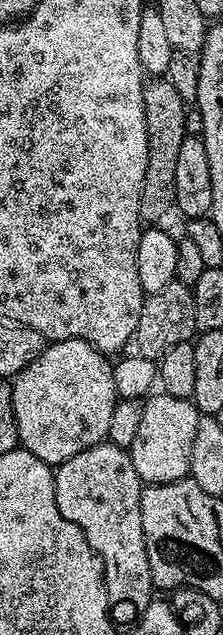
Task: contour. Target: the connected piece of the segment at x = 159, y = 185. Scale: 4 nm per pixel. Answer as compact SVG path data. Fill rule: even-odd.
M154 77L146 83L144 89L144 121L148 129L148 169L144 173L144 189L140 193L140 213L147 224L154 225L166 210L175 206L176 197L176 156L180 153L180 145L186 140L185 115L188 104L182 95L169 83L169 78Z

